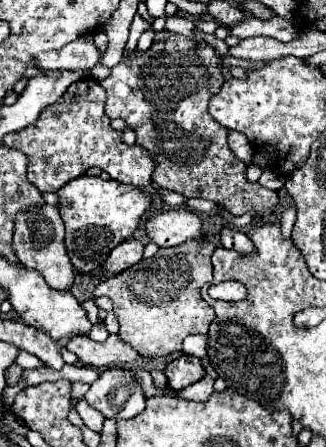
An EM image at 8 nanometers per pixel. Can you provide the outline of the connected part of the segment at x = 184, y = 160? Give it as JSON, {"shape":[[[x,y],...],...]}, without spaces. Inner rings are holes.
{"shape":[[[169,34],[169,38],[151,44],[145,52],[135,48],[111,68],[111,74],[101,82],[107,90],[105,114],[125,120],[137,134],[137,144],[157,162],[151,178],[161,188],[185,198],[211,200],[225,206],[233,216],[243,216],[249,210],[263,216],[279,202],[277,192],[257,182],[247,182],[247,164],[237,160],[227,144],[229,130],[207,112],[211,96],[215,96],[225,82],[221,68],[221,56],[197,34]]]}

